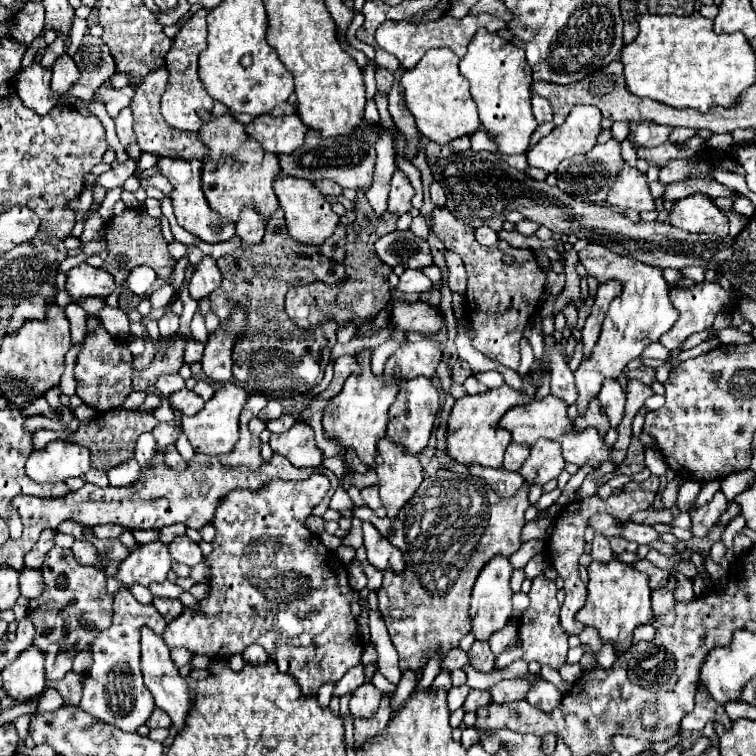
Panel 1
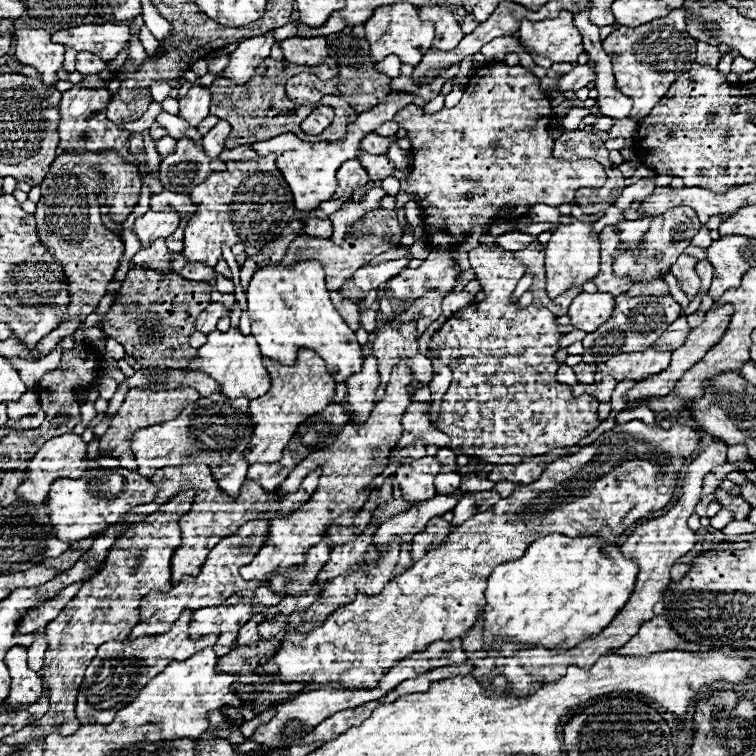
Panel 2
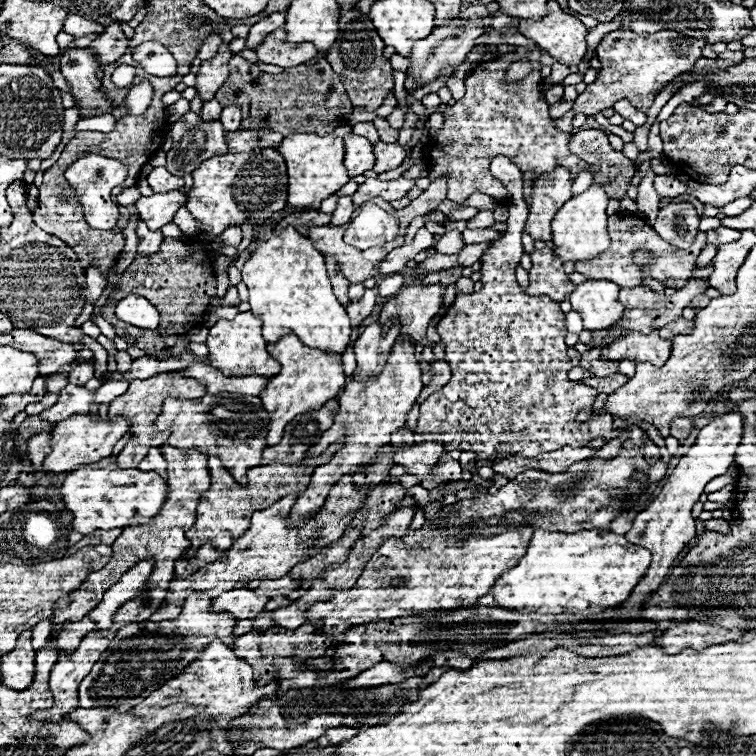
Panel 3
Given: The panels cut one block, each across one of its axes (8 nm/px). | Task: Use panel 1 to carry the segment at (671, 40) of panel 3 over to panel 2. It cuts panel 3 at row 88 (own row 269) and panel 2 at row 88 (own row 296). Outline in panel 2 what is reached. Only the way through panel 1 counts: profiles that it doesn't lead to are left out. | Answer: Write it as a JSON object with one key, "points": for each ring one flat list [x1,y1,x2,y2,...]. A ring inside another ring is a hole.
{"points":[[672,10,668,16,642,24,638,28,620,26,604,42,604,52,612,58,616,88,632,98,630,118,640,120,666,96,668,88,676,82,680,72,686,72,696,58,696,40,686,32,686,12]]}

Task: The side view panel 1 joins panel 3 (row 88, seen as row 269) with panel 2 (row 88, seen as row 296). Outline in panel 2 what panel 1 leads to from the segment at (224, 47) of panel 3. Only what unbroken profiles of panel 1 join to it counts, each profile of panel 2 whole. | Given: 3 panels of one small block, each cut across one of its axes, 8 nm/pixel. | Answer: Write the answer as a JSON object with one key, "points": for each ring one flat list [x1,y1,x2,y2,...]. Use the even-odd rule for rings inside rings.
{"points":[[194,84,190,88,190,92,178,100,180,104,180,112,178,116,184,118,190,126,198,126,206,116,208,116,208,106,210,106,212,94,208,88,202,88,198,84]]}

